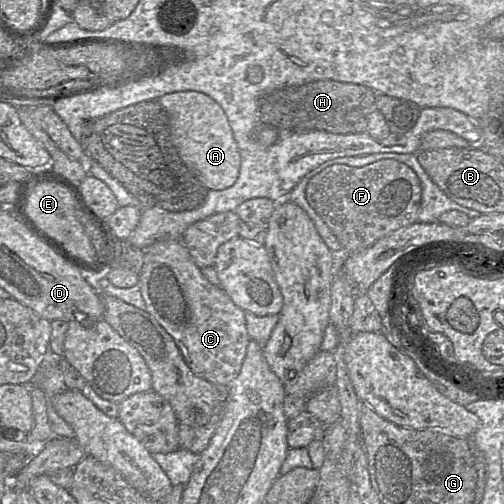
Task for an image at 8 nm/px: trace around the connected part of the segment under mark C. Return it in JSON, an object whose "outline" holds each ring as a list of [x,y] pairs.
{"outline":[[[159,240],[143,250],[138,285],[147,312],[173,338],[191,371],[213,385],[228,386],[241,370],[250,341],[245,312],[205,278],[182,240]]]}

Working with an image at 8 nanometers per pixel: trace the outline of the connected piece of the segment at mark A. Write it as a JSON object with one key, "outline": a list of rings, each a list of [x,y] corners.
{"outline":[[[197,91],[165,94],[157,99],[171,120],[172,141],[187,166],[208,190],[224,190],[237,181],[241,158],[228,119],[208,95]]]}

